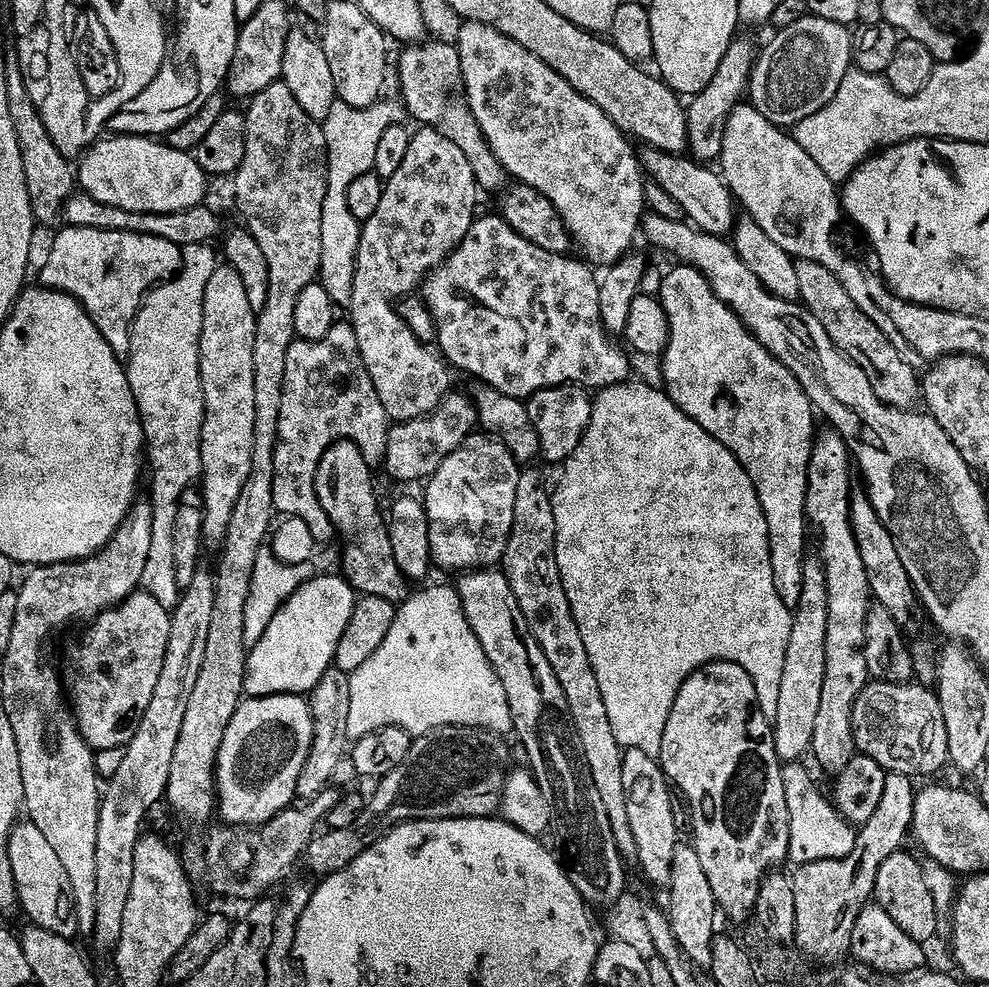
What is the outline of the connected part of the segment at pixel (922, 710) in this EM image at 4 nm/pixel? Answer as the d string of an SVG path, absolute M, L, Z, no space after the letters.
M869 682L862 690L854 708L856 747L867 759L878 762L884 771L919 778L940 772L949 763L946 718L942 716L939 695L931 687L919 683L882 684Z

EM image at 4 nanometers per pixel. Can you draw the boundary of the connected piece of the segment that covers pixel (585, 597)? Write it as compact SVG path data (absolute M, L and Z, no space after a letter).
M632 383L615 384L613 388L605 388L595 393L592 401L590 426L586 430L578 450L574 450L572 457L564 461L562 465L564 473L560 476L560 485L557 488L555 485L552 492L552 505L554 506L554 522L556 523L556 557L558 558L558 570L562 574L562 586L566 590L566 598L570 598L570 610L574 614L574 622L578 622L578 634L582 634L586 654L590 654L590 666L594 666L594 674L597 676L598 686L602 690L602 702L606 702L606 714L610 718L611 728L614 729L614 738L618 738L620 747L625 750L634 748L642 750L644 754L659 757L662 750L662 734L666 734L666 722L670 722L670 710L674 710L674 702L678 698L681 686L699 668L705 668L705 666L713 664L716 660L734 662L738 666L742 666L742 670L746 670L746 674L750 674L750 678L754 682L754 690L758 690L758 702L762 714L766 714L768 720L775 722L778 718L778 702L782 691L782 670L786 667L786 650L790 650L790 630L792 629L794 612L793 609L785 606L782 598L778 598L778 586L774 586L774 566L770 566L770 534L766 526L766 514L762 510L762 502L758 502L758 490L754 490L754 482L750 482L750 474L746 474L746 470L740 465L740 460L733 452L726 450L726 446L722 446L722 442L718 442L718 438L714 438L706 430L702 430L702 426L698 426L698 422L694 422L689 418L668 397L667 392L659 387L656 387L657 389L651 388L648 384Z

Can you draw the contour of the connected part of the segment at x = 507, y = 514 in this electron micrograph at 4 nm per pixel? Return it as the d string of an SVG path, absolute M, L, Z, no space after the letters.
M491 434L468 436L438 466L422 493L430 526L432 563L437 569L463 574L492 570L503 561L514 526L514 498L521 471L514 454Z

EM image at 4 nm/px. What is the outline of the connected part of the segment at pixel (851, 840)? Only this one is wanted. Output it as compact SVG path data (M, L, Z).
M788 762L783 765L782 782L786 786L786 806L790 810L790 850L788 860L796 866L826 862L827 860L841 860L849 856L856 849L857 829L845 820L831 799L824 797L822 789L816 785L814 777L808 773L807 763Z

